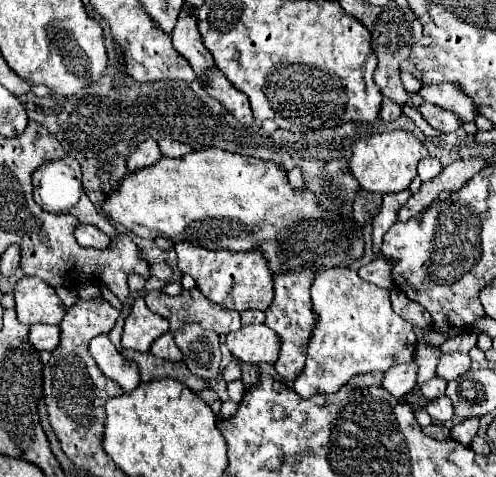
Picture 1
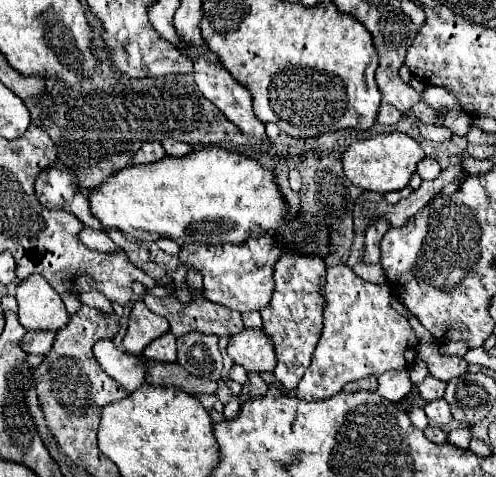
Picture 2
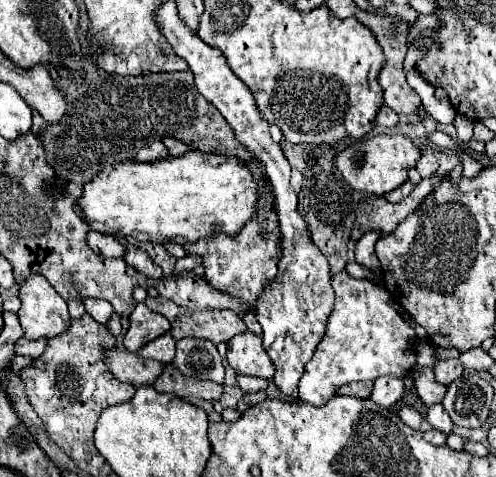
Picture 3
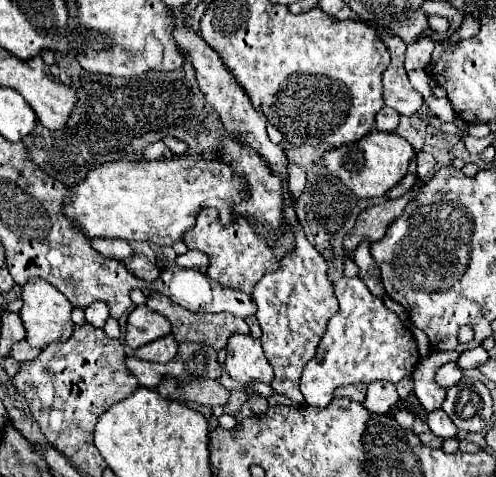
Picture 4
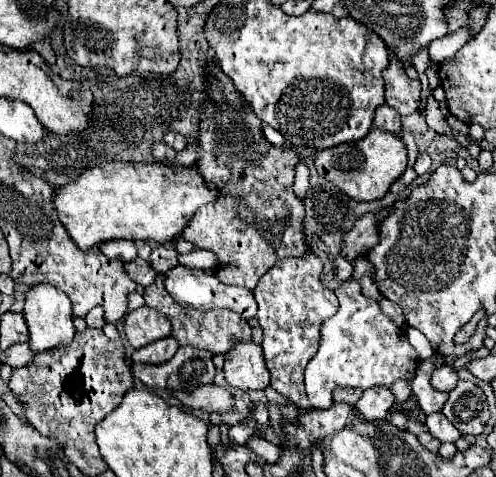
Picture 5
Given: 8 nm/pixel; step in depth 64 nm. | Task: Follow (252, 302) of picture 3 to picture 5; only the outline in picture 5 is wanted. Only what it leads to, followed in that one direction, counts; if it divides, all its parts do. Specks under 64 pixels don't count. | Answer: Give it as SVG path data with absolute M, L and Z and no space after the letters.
M212 50L204 54L204 60L208 64L204 82L214 102L210 102L200 122L200 158L196 164L204 180L220 188L224 196L216 204L202 206L192 216L184 228L184 240L216 254L218 266L214 276L220 282L252 290L260 276L276 266L280 258L302 256L306 252L302 232L304 204L292 192L298 158L292 150L266 142L260 134L260 118L234 90L232 80L218 68Z

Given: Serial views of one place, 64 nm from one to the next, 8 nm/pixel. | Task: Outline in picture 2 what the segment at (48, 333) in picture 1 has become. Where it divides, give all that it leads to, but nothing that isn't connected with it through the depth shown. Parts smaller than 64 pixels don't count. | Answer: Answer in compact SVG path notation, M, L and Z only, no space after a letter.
M26 332L22 340L22 348L28 354L48 354L48 348L52 348L54 338L56 332Z

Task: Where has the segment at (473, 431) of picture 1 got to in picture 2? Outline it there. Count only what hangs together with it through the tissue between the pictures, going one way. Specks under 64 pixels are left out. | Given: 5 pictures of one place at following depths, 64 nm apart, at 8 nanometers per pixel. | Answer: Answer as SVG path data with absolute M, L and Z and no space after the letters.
M464 426L464 428L456 428L456 430L450 430L450 436L448 436L448 442L458 446L458 448L468 448L472 440L472 426Z

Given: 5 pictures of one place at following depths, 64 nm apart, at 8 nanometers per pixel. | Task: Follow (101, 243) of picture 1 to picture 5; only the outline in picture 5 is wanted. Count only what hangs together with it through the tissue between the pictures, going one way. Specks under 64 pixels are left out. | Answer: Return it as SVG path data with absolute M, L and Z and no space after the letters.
M108 240L104 244L98 244L100 252L108 258L116 258L122 262L130 262L136 258L136 246L132 240Z

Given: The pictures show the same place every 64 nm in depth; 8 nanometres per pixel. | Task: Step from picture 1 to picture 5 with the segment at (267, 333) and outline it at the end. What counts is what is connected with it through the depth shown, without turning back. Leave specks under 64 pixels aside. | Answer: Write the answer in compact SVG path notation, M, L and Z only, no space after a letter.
M248 340L234 344L224 362L226 382L242 390L262 390L270 384L270 372L264 364L260 344Z

